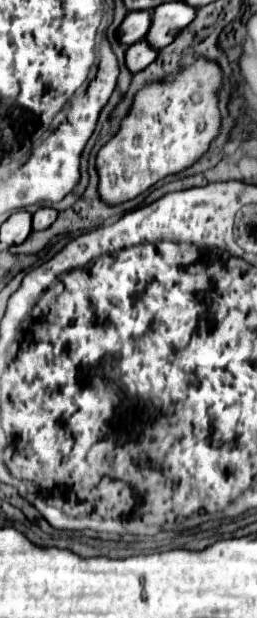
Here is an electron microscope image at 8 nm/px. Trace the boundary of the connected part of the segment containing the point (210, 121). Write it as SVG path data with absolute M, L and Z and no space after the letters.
M195 57L171 77L145 83L133 97L119 131L97 153L97 193L105 205L121 205L135 199L167 175L181 173L197 163L221 129L219 89L223 71L217 61Z

